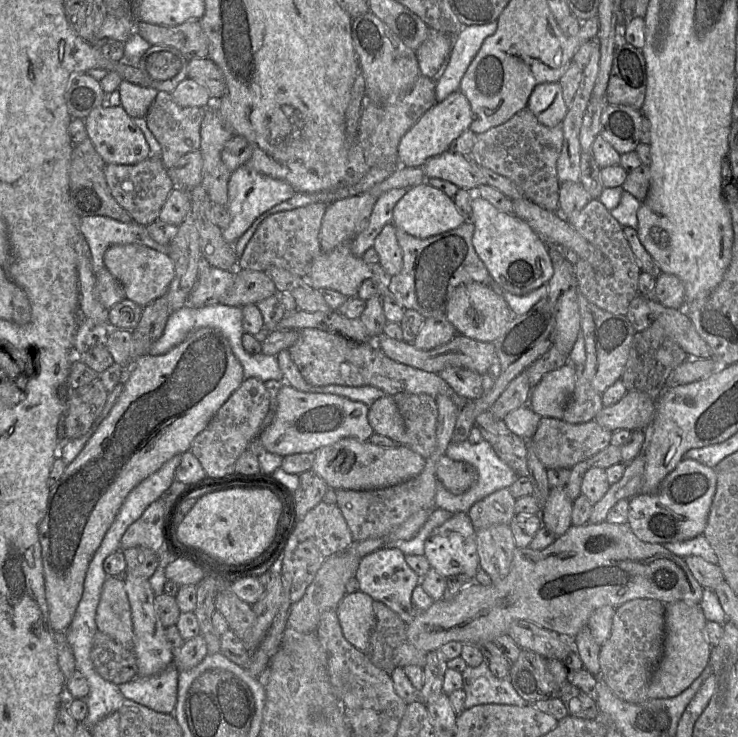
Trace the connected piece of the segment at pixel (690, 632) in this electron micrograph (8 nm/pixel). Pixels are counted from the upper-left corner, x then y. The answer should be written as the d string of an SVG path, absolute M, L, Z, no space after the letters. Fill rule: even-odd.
M686 601L666 604L663 653L649 683L649 699L670 698L681 694L708 665L712 646L704 631L706 622L700 604Z

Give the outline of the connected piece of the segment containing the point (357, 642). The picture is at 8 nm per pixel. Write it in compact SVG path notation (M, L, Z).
M361 591L346 594L336 607L345 639L356 649L366 652L376 623L374 600Z

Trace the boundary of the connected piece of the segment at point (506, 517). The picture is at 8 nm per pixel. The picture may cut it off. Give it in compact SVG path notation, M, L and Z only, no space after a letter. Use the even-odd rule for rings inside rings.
M503 488L476 502L467 514L475 531L494 525L510 525L516 515L515 502L510 490Z

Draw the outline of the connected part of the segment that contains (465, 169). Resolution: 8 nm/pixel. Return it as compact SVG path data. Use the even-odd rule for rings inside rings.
M446 150L428 158L422 169L426 178L444 179L463 189L476 189L485 184L485 179L469 155Z

